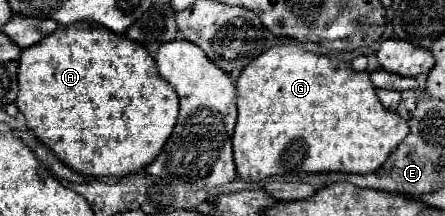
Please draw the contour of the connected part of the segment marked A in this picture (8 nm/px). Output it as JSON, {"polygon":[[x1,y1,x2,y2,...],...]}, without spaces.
{"polygon":[[76,23,76,25,70,25,70,27,60,25,50,37,44,37,36,45,26,47,22,57,20,57,20,67,18,67,18,87,20,87,20,91,18,91,16,105,28,121,28,129,46,147,50,147,52,153,64,165,68,165,76,173,82,173,82,175,88,175,88,177,124,177,124,175,138,173,142,169,146,169,146,165,150,165,150,161,154,161,154,157,162,151,162,145,170,137,179,113,178,95,174,93,172,85,166,85,166,81,162,81,162,77,158,77,158,69,154,65,154,59,152,59,150,53,146,53,146,49,142,45,138,45,136,41,130,41,126,35,116,35,116,33,106,31,102,27,90,27,90,25,84,25,84,23]]}

